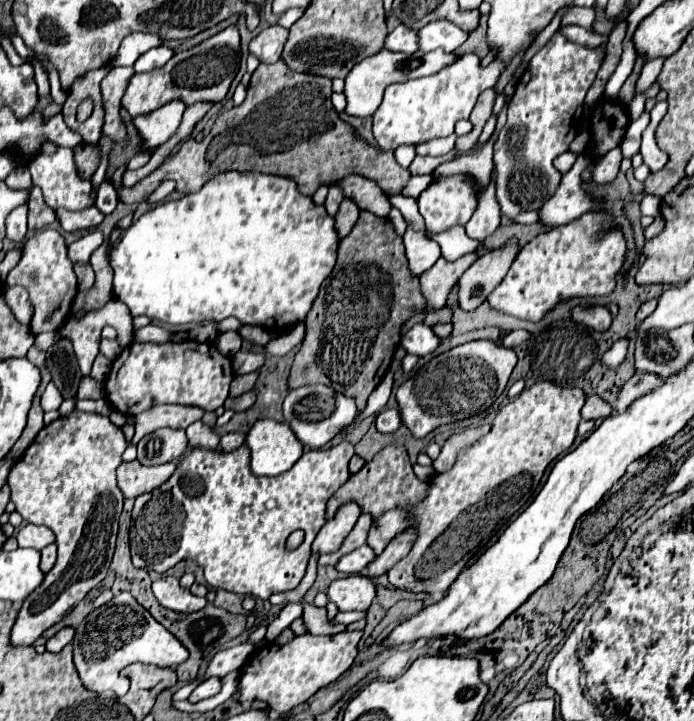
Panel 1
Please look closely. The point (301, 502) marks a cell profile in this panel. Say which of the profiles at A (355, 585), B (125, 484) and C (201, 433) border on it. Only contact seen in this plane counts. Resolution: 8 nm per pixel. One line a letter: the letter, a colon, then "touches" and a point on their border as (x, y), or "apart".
A: apart
B: touches (160, 485)
C: touches (208, 449)

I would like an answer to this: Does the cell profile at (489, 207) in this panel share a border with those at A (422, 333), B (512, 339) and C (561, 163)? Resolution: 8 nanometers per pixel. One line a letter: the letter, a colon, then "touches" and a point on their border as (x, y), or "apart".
A: apart
B: apart
C: apart

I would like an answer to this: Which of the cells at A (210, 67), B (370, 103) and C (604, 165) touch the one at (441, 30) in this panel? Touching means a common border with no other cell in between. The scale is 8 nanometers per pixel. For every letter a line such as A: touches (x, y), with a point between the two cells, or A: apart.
A: apart
B: touches (433, 50)
C: apart

